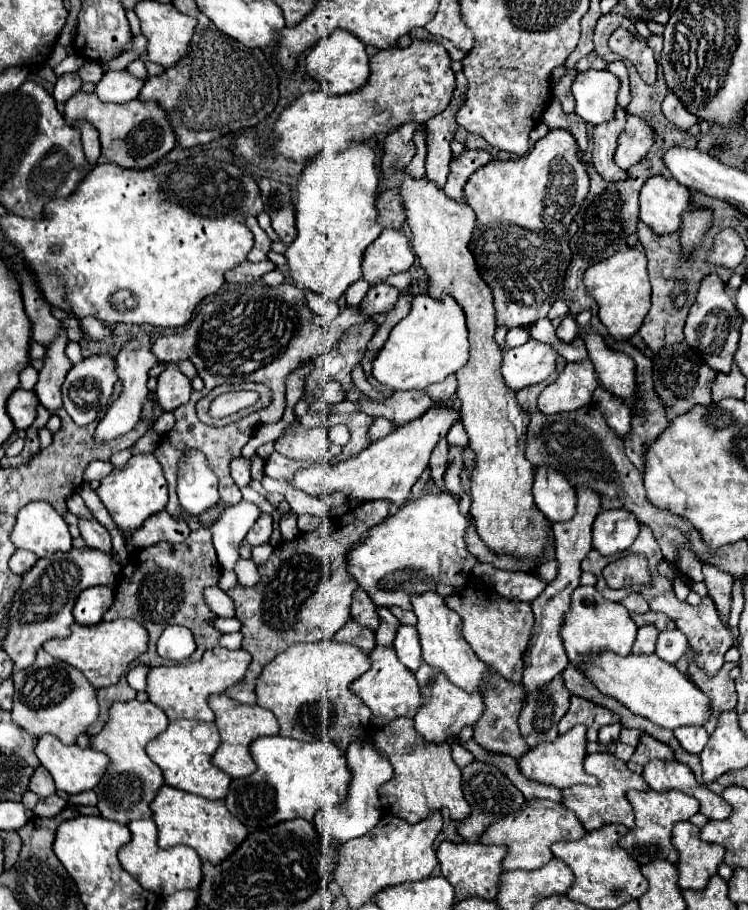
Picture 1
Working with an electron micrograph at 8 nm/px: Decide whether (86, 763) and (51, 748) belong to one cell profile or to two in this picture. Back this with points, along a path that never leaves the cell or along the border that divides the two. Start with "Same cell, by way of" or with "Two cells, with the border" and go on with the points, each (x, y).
Same cell, by way of (69, 759)

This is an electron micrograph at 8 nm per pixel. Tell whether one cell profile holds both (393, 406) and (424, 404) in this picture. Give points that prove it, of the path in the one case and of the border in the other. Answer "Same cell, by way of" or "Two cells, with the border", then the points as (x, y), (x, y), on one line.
Same cell, by way of (408, 405)

